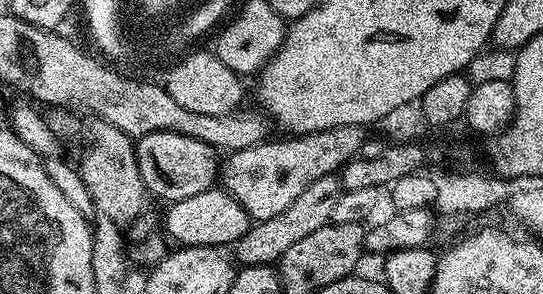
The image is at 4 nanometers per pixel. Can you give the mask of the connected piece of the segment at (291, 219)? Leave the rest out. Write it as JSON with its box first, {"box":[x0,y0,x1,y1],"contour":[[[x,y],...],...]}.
{"box":[232,174,342,267],"contour":[[[336,174],[307,185],[307,189],[303,189],[303,193],[299,193],[299,197],[295,197],[295,201],[287,205],[287,209],[283,209],[283,213],[275,213],[275,217],[259,219],[250,225],[247,233],[243,233],[243,237],[239,237],[239,241],[232,244],[232,258],[241,267],[276,264],[283,257],[283,253],[291,249],[291,245],[296,245],[302,237],[315,233],[315,229],[326,227],[331,222],[331,209],[335,209],[342,190],[340,178]]]}

